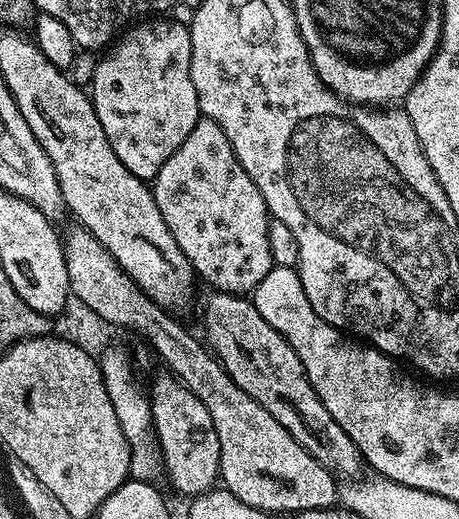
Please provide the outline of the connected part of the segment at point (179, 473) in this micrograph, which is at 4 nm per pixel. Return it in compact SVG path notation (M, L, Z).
M166 370L160 371L154 380L154 386L149 391L150 413L154 418L156 442L160 447L160 458L164 470L170 474L170 484L185 498L195 498L204 492L211 491L219 483L220 477L220 438L216 438L216 425L212 423L212 414L208 414L208 406L185 388L177 378Z

